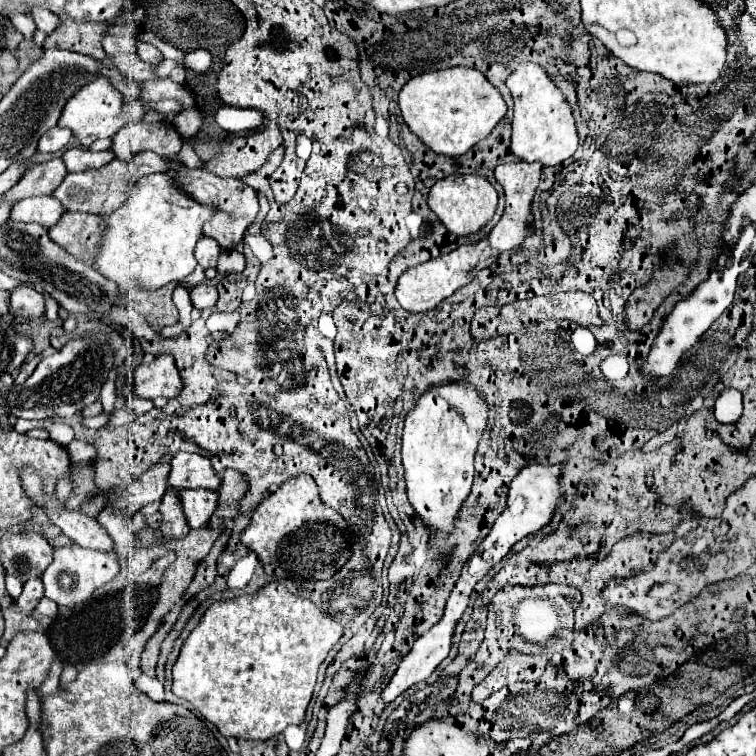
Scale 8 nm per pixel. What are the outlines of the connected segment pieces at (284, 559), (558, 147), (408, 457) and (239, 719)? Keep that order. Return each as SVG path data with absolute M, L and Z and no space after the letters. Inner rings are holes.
M310 475L288 479L276 493L262 499L250 511L250 523L240 541L258 555L266 575L284 579L330 579L350 557L346 521L320 501L318 487Z
M522 63L508 79L506 85L514 99L514 117L512 117L512 153L526 163L540 161L546 167L562 165L570 159L578 147L578 133L572 119L572 109L562 97L560 89L548 79L546 71L534 63Z
M450 383L426 391L408 413L402 437L402 465L408 501L430 535L446 539L472 489L474 453L488 423L488 407L476 389L466 383Z
M272 581L252 595L216 601L206 609L196 629L186 637L172 667L172 691L214 723L224 737L268 741L288 725L302 725L316 685L318 667L340 637L340 623L324 615L310 599L296 597L282 583Z

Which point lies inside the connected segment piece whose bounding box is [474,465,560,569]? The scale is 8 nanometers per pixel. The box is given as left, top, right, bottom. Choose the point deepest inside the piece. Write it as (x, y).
(533, 494)

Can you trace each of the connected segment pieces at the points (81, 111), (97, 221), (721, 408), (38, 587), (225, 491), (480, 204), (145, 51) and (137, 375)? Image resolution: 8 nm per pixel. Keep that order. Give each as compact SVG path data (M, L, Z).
M98 75L66 101L58 127L70 129L84 147L90 147L100 137L114 137L124 127L124 99L102 75Z
M66 211L62 219L56 223L56 227L50 227L50 239L58 243L62 249L66 249L76 259L92 265L92 257L98 245L98 239L102 237L104 221L98 215L90 213L72 213Z
M726 387L714 403L714 415L716 415L718 423L736 423L742 415L742 395L740 395L740 391Z
M30 579L24 583L24 589L22 589L22 595L16 599L16 605L24 611L34 611L34 607L38 605L38 601L42 599L44 595L44 585L40 579Z
M226 469L222 475L222 483L218 489L218 507L216 507L216 517L218 519L232 519L238 513L238 501L246 493L248 485L236 469Z
M478 175L444 177L442 181L434 183L434 187L430 189L430 195L428 195L430 209L444 223L444 227L458 237L468 237L468 235L474 235L476 231L480 231L494 217L496 201L498 201L498 195L496 195L494 187L484 177L478 177Z
M138 41L136 43L136 49L138 49L138 57L144 61L144 63L160 63L162 61L162 55L156 47L148 45L148 43L142 43Z
M158 355L152 363L140 365L132 375L132 391L142 399L172 399L182 391L182 379L170 355Z

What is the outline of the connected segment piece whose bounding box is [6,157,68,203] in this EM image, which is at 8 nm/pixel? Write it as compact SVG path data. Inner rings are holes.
M54 157L40 165L32 165L30 169L26 169L22 179L6 193L6 199L16 203L32 195L52 195L66 175L68 169L60 157Z

